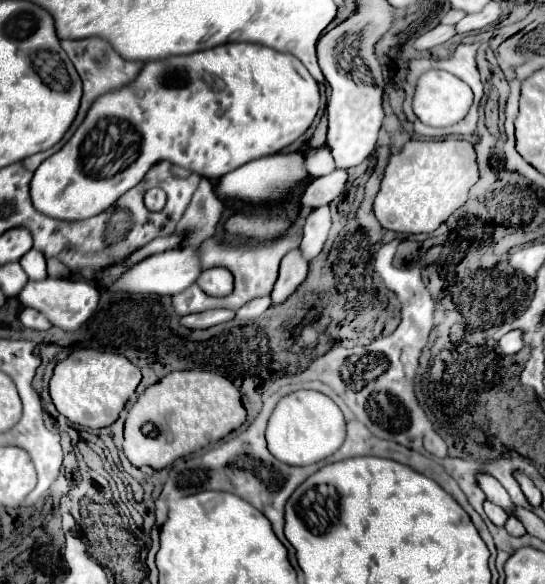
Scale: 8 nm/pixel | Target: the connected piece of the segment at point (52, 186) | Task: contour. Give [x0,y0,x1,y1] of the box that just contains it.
[31,42,319,220]

